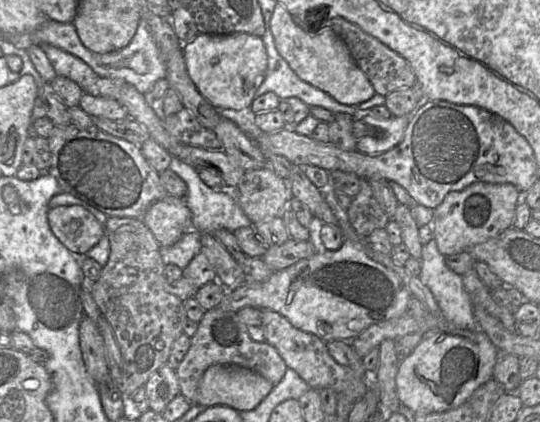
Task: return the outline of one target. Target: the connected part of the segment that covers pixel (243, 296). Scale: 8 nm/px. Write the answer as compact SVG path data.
M330 182L319 189L323 200L338 221L343 234L342 246L338 250L318 250L311 257L301 259L283 270L274 271L271 277L263 283L243 284L236 290L226 291L215 308L235 313L248 306L271 310L282 315L295 328L313 334L325 342L350 341L371 325L408 314L407 305L411 296L408 289L393 271L370 257L362 242L363 238L359 237L351 226L347 211L338 204Z

